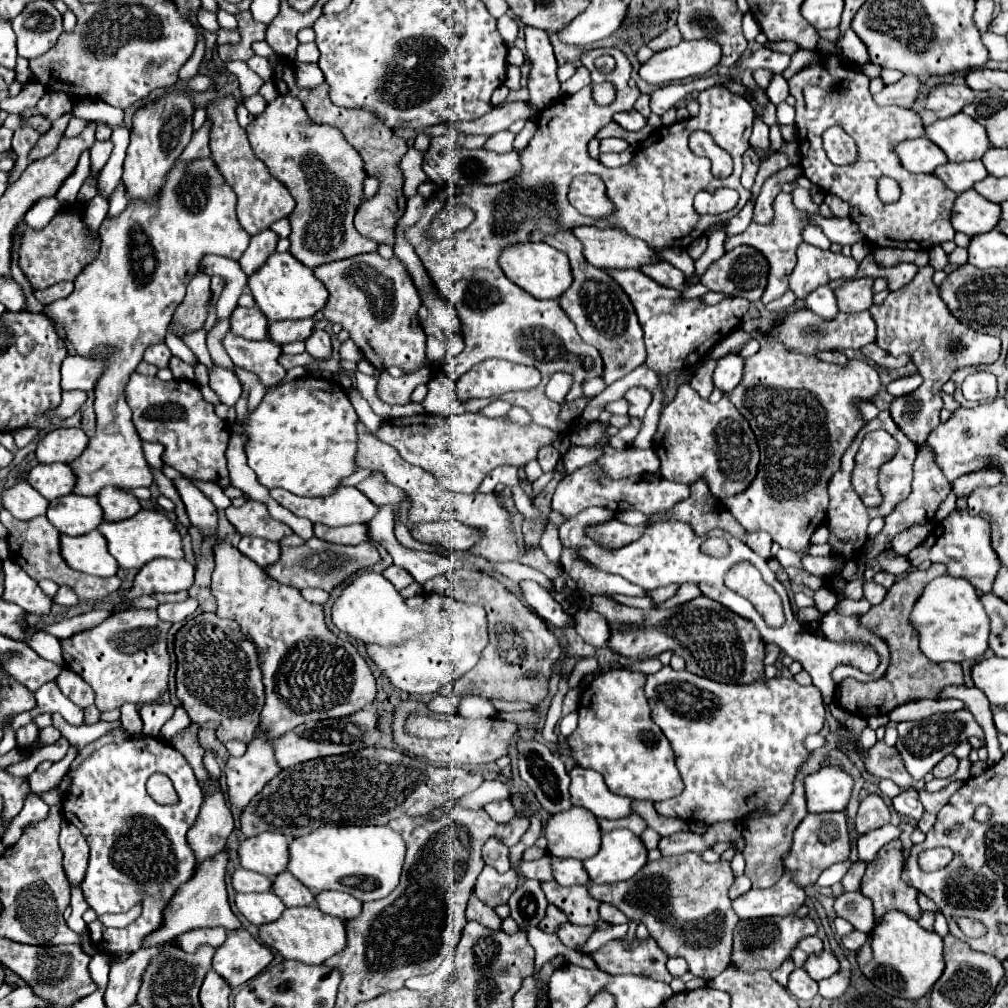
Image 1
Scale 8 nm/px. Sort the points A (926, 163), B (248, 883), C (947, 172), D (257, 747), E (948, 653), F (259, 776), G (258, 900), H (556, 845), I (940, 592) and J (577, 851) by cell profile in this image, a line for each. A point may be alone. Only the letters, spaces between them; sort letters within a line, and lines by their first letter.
A
B
C
D F
E I
G
H J

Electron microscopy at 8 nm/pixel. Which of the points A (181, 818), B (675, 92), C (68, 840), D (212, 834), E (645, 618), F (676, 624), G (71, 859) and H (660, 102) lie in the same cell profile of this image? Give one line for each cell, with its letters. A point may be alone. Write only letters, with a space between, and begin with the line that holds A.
A
B H
C G
D
E F

